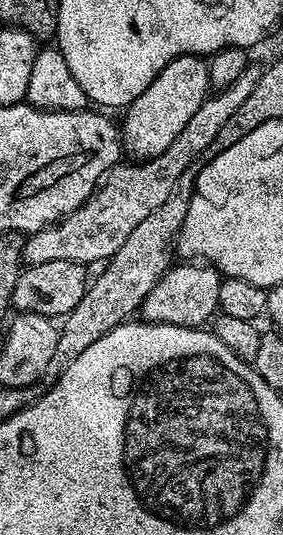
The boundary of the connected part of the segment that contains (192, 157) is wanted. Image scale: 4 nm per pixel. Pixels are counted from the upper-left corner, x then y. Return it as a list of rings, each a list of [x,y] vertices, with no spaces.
[[[255,63],[248,64],[247,69],[235,82],[229,83],[223,89],[212,92],[207,100],[201,103],[197,115],[185,123],[185,131],[173,139],[173,143],[164,153],[151,157],[148,161],[138,163],[120,164],[107,174],[105,180],[100,184],[84,205],[77,207],[68,217],[63,217],[54,225],[47,225],[41,231],[30,234],[24,245],[23,259],[27,265],[40,265],[46,261],[56,261],[65,259],[69,263],[78,265],[94,266],[94,261],[98,263],[106,262],[133,235],[133,231],[177,187],[177,179],[181,179],[181,174],[185,172],[185,167],[196,164],[202,158],[205,147],[213,143],[217,131],[221,131],[221,126],[249,99],[249,91],[259,82],[260,66]]]

